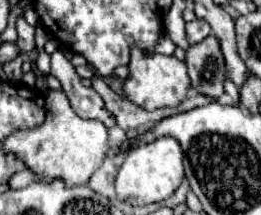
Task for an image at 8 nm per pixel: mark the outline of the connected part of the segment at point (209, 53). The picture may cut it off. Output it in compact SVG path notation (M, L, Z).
M209 35L201 43L195 43L187 49L187 67L193 89L203 95L219 99L225 83L225 59L221 53L219 39Z

